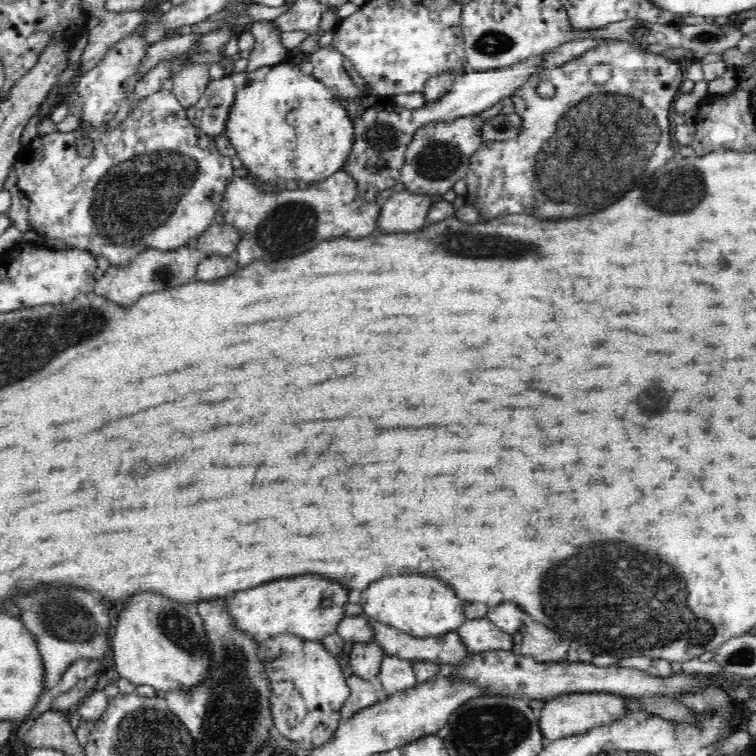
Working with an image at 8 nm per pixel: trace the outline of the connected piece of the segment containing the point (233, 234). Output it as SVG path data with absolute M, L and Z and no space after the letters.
M226 222L226 224L212 224L210 228L206 228L194 246L202 250L206 256L212 256L212 254L234 256L240 240L242 240L242 230Z

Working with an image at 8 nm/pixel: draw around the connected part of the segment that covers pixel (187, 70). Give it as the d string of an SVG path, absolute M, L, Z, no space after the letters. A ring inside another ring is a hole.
M190 62L184 64L182 70L178 74L172 76L170 80L170 90L174 92L174 96L178 98L178 102L182 102L184 108L196 104L200 100L200 96L206 92L210 80L210 68L212 62Z

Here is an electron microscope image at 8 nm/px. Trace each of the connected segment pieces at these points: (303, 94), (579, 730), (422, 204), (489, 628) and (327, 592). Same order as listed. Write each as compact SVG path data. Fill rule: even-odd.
M284 62L274 66L264 80L254 80L250 86L236 88L236 102L230 110L226 134L232 148L236 150L238 164L242 164L250 176L258 176L266 182L276 182L276 186L284 186L286 180L304 180L304 182L324 182L338 170L344 170L346 162L350 162L350 152L356 144L354 122L350 118L350 110L346 110L344 102L334 96L322 82L314 76L306 76L292 62Z
M590 692L590 694L560 694L556 698L550 698L544 702L542 716L540 716L540 732L544 738L550 738L552 742L558 742L562 738L572 738L578 734L584 734L596 726L606 726L620 718L620 714L628 710L626 698L616 694L604 694L604 692Z
M394 192L382 206L380 232L418 232L426 226L434 198L428 192Z
M488 618L466 620L456 632L462 636L470 654L486 654L486 652L494 652L494 650L498 650L498 652L500 650L518 652L514 648L512 634L500 630Z
M282 578L282 582L270 582L266 586L256 586L244 590L226 600L228 614L234 620L234 628L250 636L258 646L290 634L292 638L302 638L308 642L322 642L326 636L338 634L338 626L344 620L344 606L348 604L348 590L336 582L322 582L322 578ZM324 600L330 600L332 606L322 606Z

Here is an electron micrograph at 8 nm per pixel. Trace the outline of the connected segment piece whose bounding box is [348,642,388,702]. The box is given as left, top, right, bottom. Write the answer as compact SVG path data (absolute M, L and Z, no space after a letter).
M358 642L358 644L354 644L354 648L350 652L350 660L348 660L354 674L362 680L368 680L374 686L380 702L384 702L388 698L388 694L384 692L382 680L378 680L384 658L386 658L386 654L378 646L378 642Z

